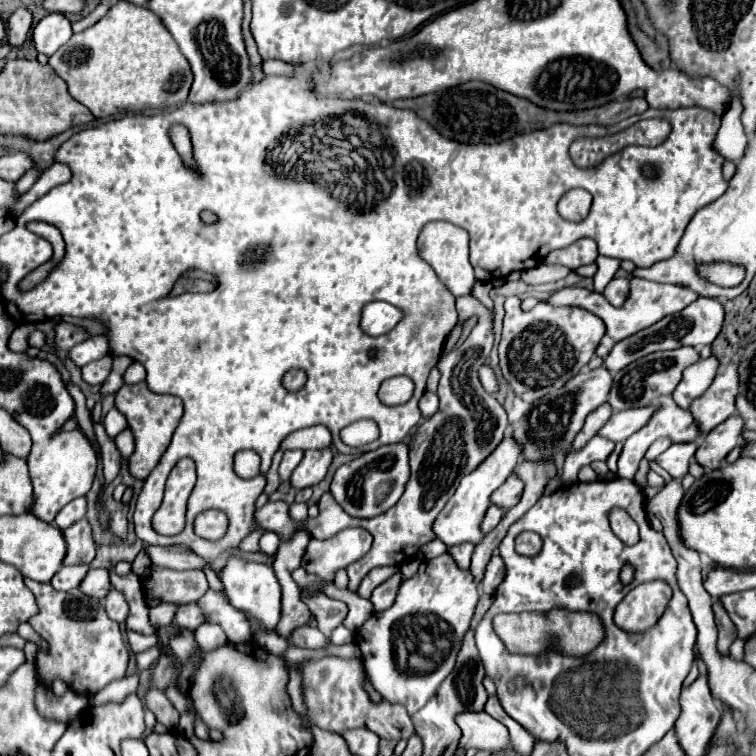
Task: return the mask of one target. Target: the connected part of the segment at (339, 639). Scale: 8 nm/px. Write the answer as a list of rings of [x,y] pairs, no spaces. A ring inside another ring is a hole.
[[[338,626],[334,632],[332,632],[332,644],[336,646],[342,646],[342,644],[352,644],[354,642],[354,632],[344,628],[344,626]]]

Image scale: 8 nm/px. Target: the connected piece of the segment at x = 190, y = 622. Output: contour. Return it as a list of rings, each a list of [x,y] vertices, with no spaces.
[[[196,602],[184,604],[184,606],[178,608],[178,612],[174,616],[174,624],[182,626],[182,628],[196,630],[198,626],[204,624],[204,612],[200,612],[200,606]]]

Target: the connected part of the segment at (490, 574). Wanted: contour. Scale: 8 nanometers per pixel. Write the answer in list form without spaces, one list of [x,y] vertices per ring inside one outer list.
[[[492,556],[488,566],[486,566],[486,574],[484,574],[484,580],[480,582],[480,590],[486,592],[486,594],[494,594],[496,588],[502,584],[504,580],[504,560],[500,560],[500,556]]]

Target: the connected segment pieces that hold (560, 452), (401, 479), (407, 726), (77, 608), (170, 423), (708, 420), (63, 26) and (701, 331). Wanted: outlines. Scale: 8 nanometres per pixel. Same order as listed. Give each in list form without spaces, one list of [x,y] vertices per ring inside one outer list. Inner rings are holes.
[[[604,366],[586,374],[578,374],[568,380],[560,390],[536,400],[530,410],[518,422],[512,424],[512,438],[522,446],[522,456],[526,460],[552,460],[556,464],[556,476],[548,480],[548,488],[544,488],[544,494],[560,488],[564,460],[572,448],[572,440],[576,440],[574,436],[584,426],[588,414],[592,414],[600,404],[608,402],[610,386],[612,374]]]
[[[390,444],[380,446],[378,450],[366,452],[352,462],[340,466],[334,474],[330,492],[336,502],[356,518],[372,518],[386,510],[390,510],[404,492],[404,484],[410,478],[408,466],[408,446],[406,444]]]
[[[326,656],[322,660],[312,660],[302,666],[304,674],[304,696],[308,708],[308,722],[310,726],[316,724],[330,732],[342,732],[346,728],[366,728],[378,734],[380,738],[392,738],[392,728],[400,734],[400,740],[406,740],[414,734],[412,718],[408,716],[406,708],[400,704],[390,704],[388,700],[374,702],[366,688],[366,672],[362,656],[354,658],[338,658]]]
[[[24,578],[24,584],[32,590],[38,604],[38,614],[28,622],[48,644],[46,650],[38,650],[36,654],[36,670],[42,684],[52,686],[54,680],[62,680],[76,694],[94,696],[110,682],[124,678],[128,668],[128,648],[124,644],[120,624],[108,620],[100,600],[84,596],[78,588],[68,594],[56,592],[50,584],[34,582],[30,578]]]
[[[146,382],[126,384],[116,393],[115,407],[128,418],[128,424],[136,438],[136,450],[130,460],[130,474],[136,478],[146,478],[152,468],[160,462],[164,450],[170,444],[170,438],[182,416],[182,400],[176,396],[154,394]]]
[[[728,364],[726,372],[718,374],[712,386],[692,402],[690,412],[702,434],[708,434],[712,428],[722,424],[736,412],[734,398],[738,394],[738,372],[736,364]]]
[[[54,12],[54,14],[48,14],[46,18],[42,18],[34,26],[34,32],[32,32],[36,50],[46,56],[52,56],[62,44],[68,42],[70,36],[72,36],[70,20],[60,12]]]
[[[698,298],[696,302],[692,302],[688,308],[684,308],[680,314],[672,314],[660,322],[656,322],[652,328],[640,330],[620,342],[614,344],[614,348],[610,350],[610,354],[604,360],[604,366],[610,372],[618,372],[624,366],[652,354],[658,350],[676,350],[682,346],[706,346],[712,344],[714,338],[718,336],[720,328],[722,328],[722,320],[724,320],[724,310],[722,304],[714,298]]]

